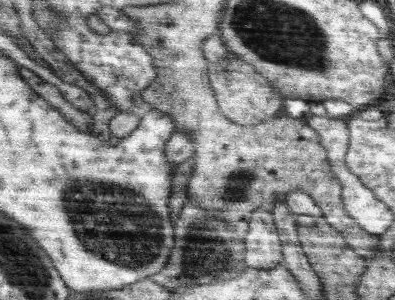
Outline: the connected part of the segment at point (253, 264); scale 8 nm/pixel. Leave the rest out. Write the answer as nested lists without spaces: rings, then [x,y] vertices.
[[[256,210],[245,236],[244,255],[248,268],[272,269],[283,263],[280,235],[271,211]]]

